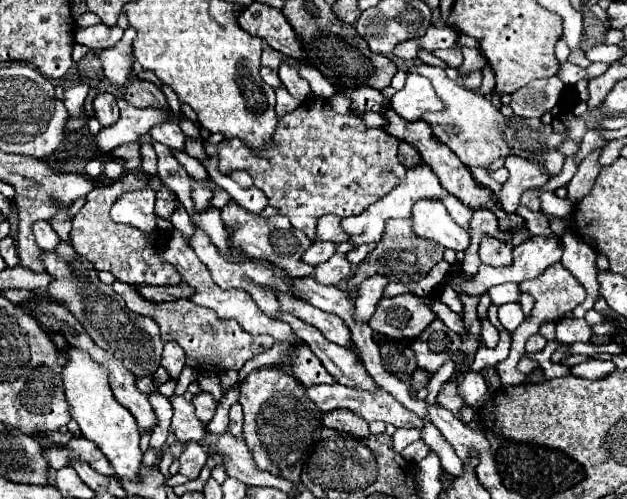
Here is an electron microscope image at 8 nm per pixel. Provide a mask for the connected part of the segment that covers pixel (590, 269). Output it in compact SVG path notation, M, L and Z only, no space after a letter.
M566 232L562 236L564 242L564 256L562 266L576 278L576 282L586 290L586 300L574 308L576 318L584 318L584 314L594 308L596 300L600 297L598 282L598 268L596 268L596 252L586 246L580 238Z

